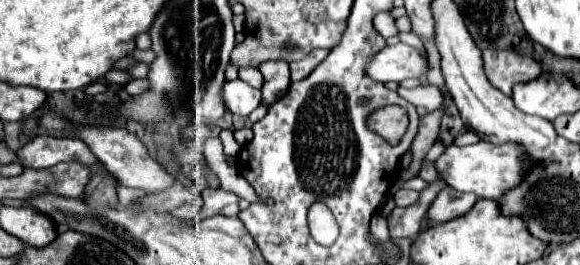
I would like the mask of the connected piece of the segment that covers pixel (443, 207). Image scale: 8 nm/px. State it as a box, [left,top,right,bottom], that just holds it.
[427,187,477,223]

